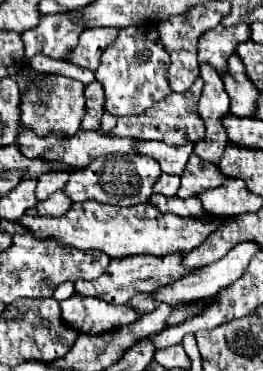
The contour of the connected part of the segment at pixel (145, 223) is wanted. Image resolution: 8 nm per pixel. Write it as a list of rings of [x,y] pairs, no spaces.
[[[84,201],[74,203],[66,215],[62,217],[20,217],[20,225],[26,227],[30,233],[42,239],[56,241],[62,247],[76,247],[76,249],[96,249],[106,253],[108,257],[128,257],[136,253],[148,255],[168,255],[168,253],[190,253],[200,243],[204,243],[212,233],[216,233],[222,225],[234,217],[212,215],[206,219],[198,217],[180,217],[180,215],[162,215],[152,209],[152,205],[134,205],[134,207],[112,207],[98,201]]]

